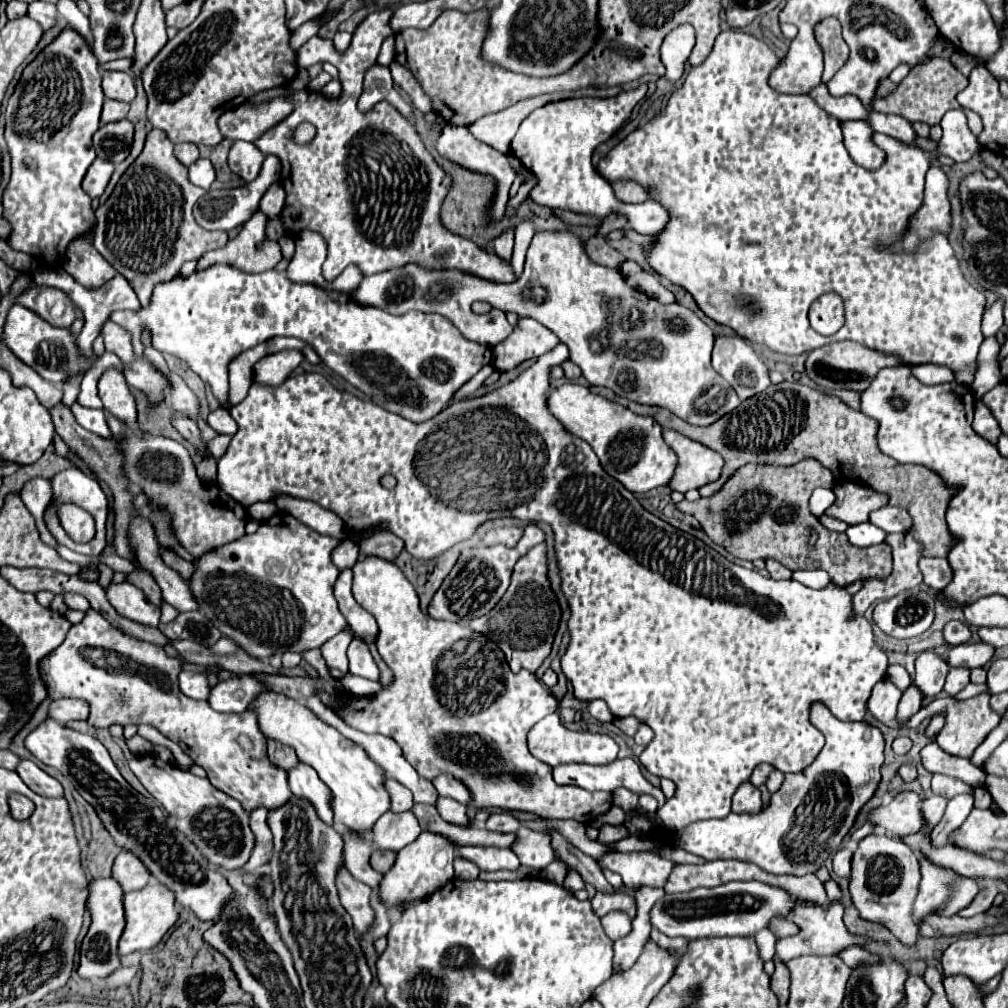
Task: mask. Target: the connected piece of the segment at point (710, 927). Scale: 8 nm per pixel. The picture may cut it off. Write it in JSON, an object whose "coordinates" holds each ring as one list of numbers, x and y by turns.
{"coordinates":[[732,881,712,889,698,887,678,895,664,895,654,903,650,923,668,937,686,937,690,941,702,937,752,937,768,927,772,917,792,917,792,907,794,901,790,895,778,887,760,881]]}

